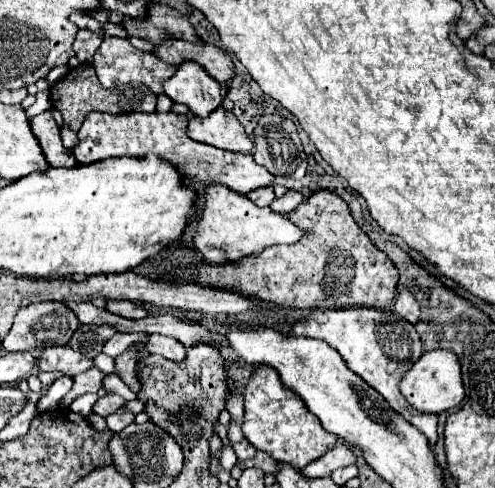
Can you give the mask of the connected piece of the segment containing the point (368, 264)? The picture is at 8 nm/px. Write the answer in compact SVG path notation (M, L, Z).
M318 190L290 212L288 218L302 230L308 230L310 236L292 246L268 248L242 262L198 266L194 282L256 296L290 310L334 310L350 306L376 308L376 296L386 296L386 278L398 278L398 270L392 260L370 242L366 232L360 230L350 216L346 202L334 192Z

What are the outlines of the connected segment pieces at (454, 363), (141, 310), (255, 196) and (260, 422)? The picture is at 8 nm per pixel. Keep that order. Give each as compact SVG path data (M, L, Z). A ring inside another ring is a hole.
M432 350L424 352L420 360L406 372L402 378L402 394L420 412L440 414L448 408L458 406L464 400L464 382L462 382L462 364L452 350Z
M106 298L106 310L110 310L112 314L118 314L118 316L124 316L124 318L142 318L146 316L146 308L136 304L136 302L130 302L130 300L110 300Z
M266 186L266 188L260 188L260 190L256 190L256 192L250 192L250 194L246 194L250 200L254 200L258 206L270 206L272 204L272 200L274 200L274 190L270 188L270 186Z
M260 366L250 376L246 390L244 390L244 424L242 432L246 440L276 458L278 462L292 464L294 468L302 468L318 458L322 458L330 448L334 448L338 436L326 432L322 422L304 406L302 398L288 390L274 368Z

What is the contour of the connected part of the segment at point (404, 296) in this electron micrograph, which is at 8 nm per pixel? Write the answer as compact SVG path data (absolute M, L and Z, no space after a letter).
M400 292L400 294L396 296L394 310L396 310L402 318L406 318L408 322L412 322L412 324L416 324L416 322L418 322L420 308L418 308L416 298L414 298L410 292Z

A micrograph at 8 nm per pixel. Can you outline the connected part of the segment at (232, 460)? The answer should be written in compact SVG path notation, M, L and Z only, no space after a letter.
M223 446L220 455L220 464L222 468L228 472L231 471L238 458L232 447Z

